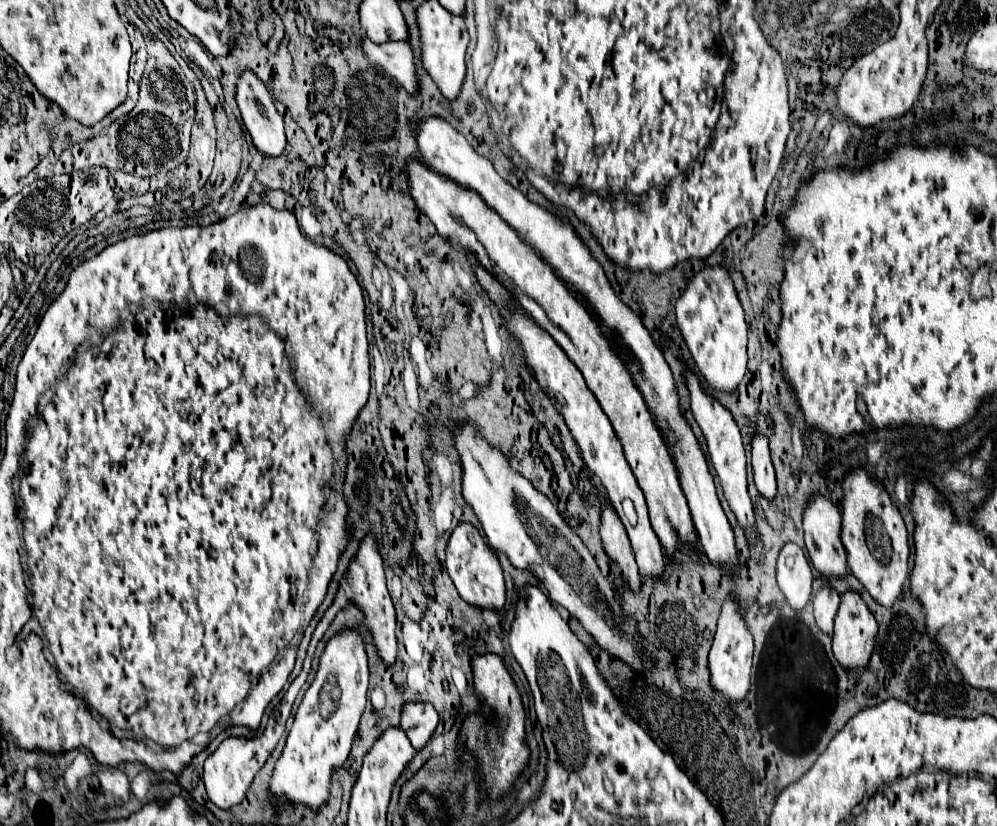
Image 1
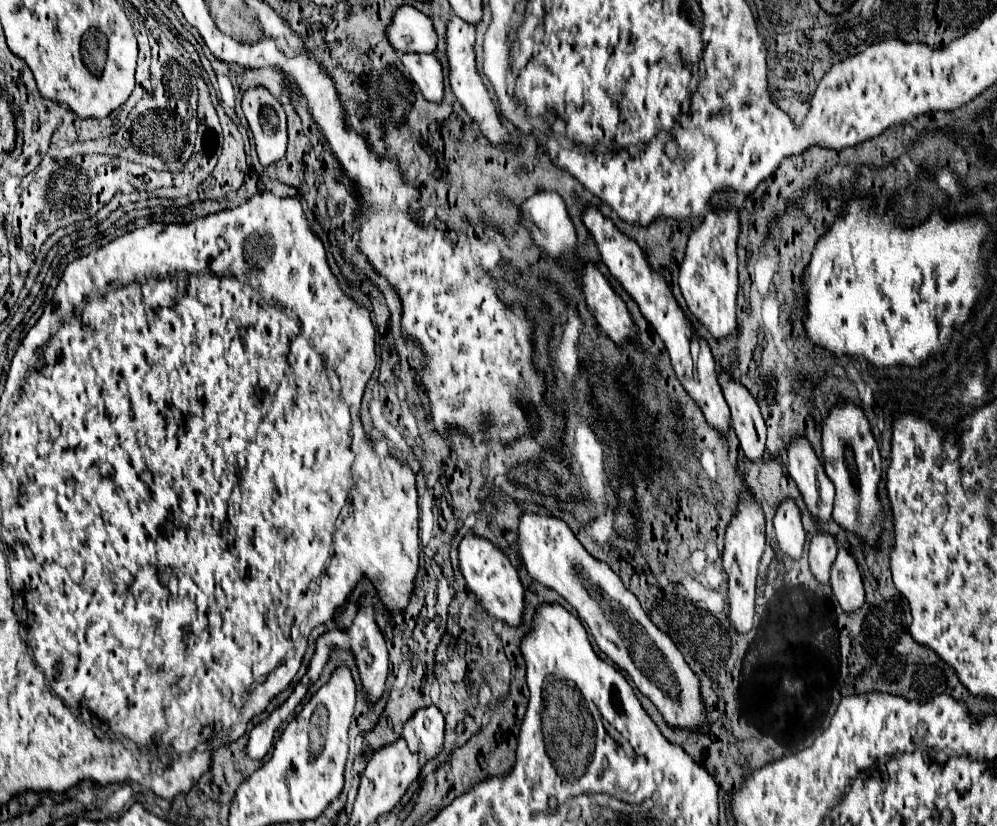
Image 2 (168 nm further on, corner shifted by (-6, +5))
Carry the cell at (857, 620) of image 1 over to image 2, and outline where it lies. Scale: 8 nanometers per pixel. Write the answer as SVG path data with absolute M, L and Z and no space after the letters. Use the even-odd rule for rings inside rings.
M839 548L837 560L831 570L831 590L839 600L843 612L855 614L865 604L865 588L861 582L861 574L853 556Z

